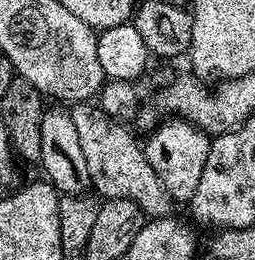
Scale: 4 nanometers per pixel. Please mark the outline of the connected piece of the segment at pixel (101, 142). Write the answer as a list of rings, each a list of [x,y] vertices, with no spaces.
[[[75,105],[70,108],[70,112],[73,126],[77,128],[77,138],[81,140],[81,153],[85,155],[93,191],[95,187],[94,194],[103,195],[104,200],[133,201],[147,217],[170,216],[173,206],[171,196],[153,173],[153,165],[149,165],[146,150],[119,124],[122,122],[95,105]]]

